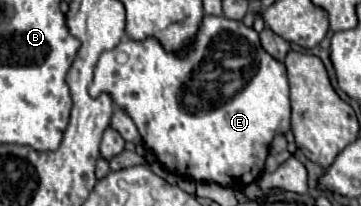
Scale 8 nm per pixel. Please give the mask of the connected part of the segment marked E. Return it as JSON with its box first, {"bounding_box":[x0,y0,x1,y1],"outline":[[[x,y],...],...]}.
{"bounding_box":[89,16,291,190],"outline":[[[203,16],[195,38],[183,54],[167,52],[157,38],[123,38],[119,46],[103,52],[95,66],[95,80],[89,86],[89,94],[97,98],[103,92],[133,118],[149,152],[165,170],[181,178],[195,182],[209,180],[233,190],[245,188],[263,174],[271,140],[275,134],[289,130],[291,106],[285,66],[261,48],[259,34],[253,28],[223,16]]]}

